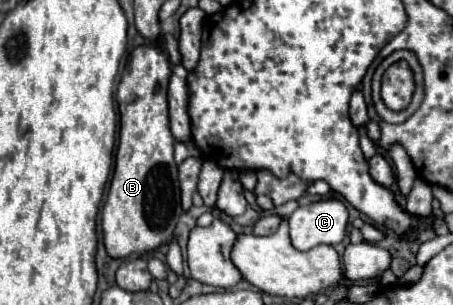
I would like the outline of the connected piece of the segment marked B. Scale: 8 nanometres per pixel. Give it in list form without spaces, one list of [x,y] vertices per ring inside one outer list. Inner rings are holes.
[[[138,46],[122,72],[116,100],[120,110],[120,144],[116,150],[116,166],[110,182],[110,196],[102,208],[102,234],[104,248],[110,258],[128,258],[130,254],[148,254],[160,248],[166,240],[172,238],[174,228],[182,216],[180,206],[180,184],[178,184],[178,166],[174,162],[174,138],[170,138],[168,126],[168,102],[166,88],[172,68],[166,52],[156,46]]]

